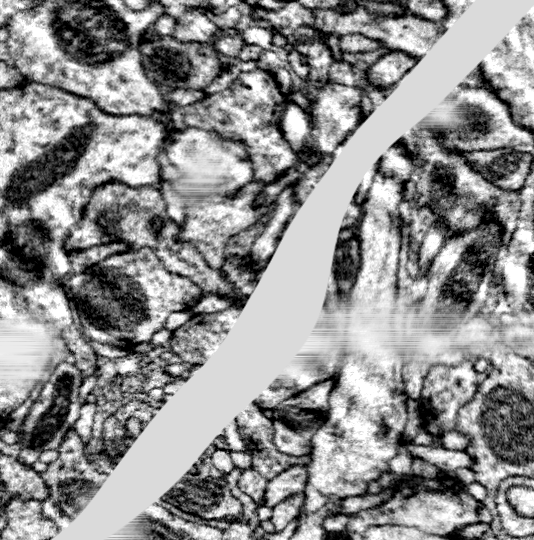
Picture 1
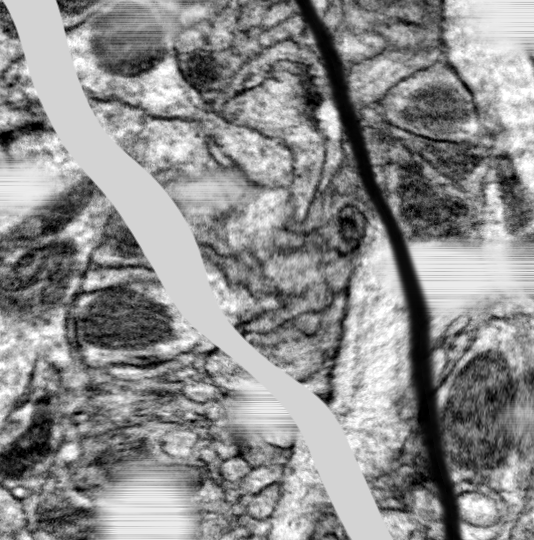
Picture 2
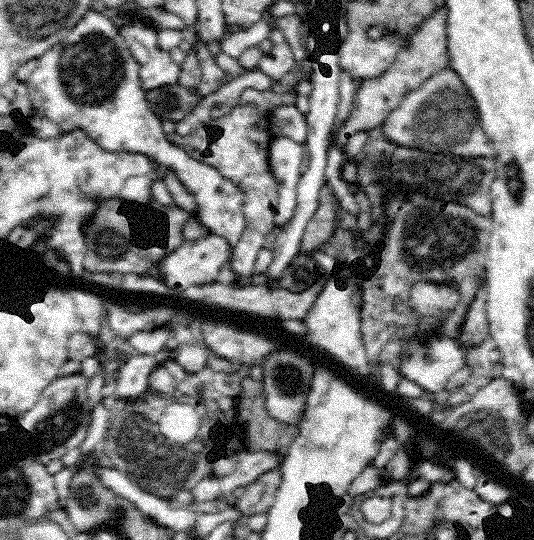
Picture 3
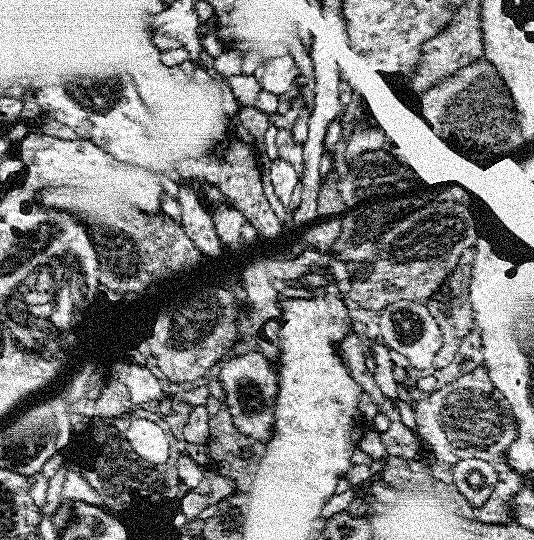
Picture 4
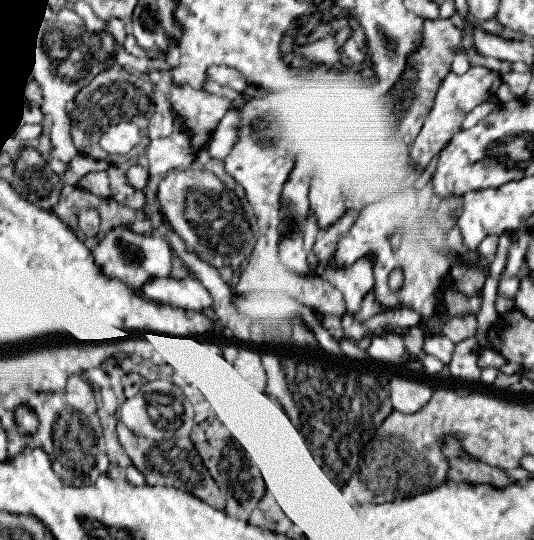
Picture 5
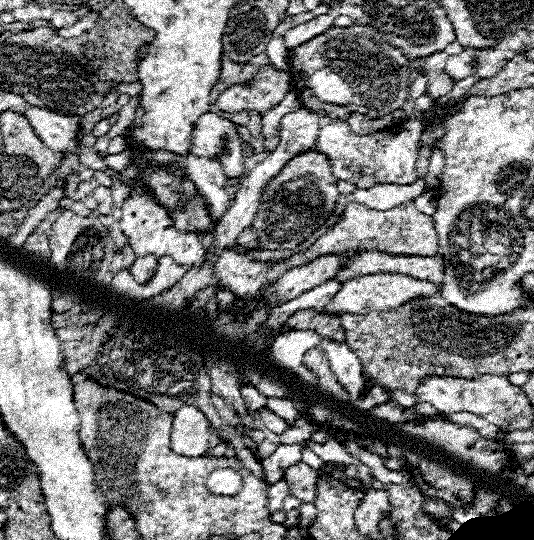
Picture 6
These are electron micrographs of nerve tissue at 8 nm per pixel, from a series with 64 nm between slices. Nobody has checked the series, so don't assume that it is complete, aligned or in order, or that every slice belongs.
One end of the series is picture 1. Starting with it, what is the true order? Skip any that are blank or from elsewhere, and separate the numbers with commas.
1, 2, 3, 4, 5, 6

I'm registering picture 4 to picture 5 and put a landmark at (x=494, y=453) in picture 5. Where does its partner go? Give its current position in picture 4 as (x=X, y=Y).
(x=446, y=6)

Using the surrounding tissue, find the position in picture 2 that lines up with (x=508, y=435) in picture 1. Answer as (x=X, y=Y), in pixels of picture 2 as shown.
(x=473, y=428)

